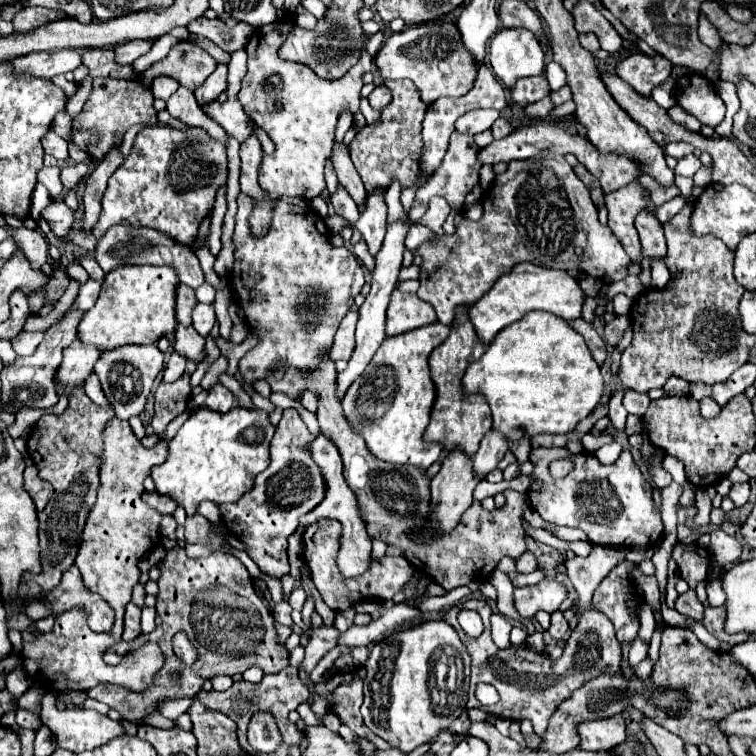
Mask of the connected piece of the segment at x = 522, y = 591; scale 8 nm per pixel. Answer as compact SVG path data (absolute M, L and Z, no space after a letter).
M542 579L530 587L516 587L514 589L514 607L522 617L534 617L536 611L544 609L554 613L560 603L566 599L564 585L558 581Z

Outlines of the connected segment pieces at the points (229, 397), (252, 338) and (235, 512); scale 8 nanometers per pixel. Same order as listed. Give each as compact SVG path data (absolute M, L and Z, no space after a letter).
M216 383L216 385L210 389L210 393L208 393L204 405L206 405L208 409L214 409L214 411L220 411L220 413L226 413L226 411L234 409L236 399L234 399L234 395L232 395L226 387L222 387L220 383Z
M216 321L211 335L216 337L216 343L222 351L222 355L228 357L228 375L236 375L238 373L238 361L242 359L242 355L246 355L246 351L250 351L250 347L254 347L254 343L258 343L258 335L254 335L254 331L248 331L248 337L240 343L240 345L234 345L234 343L228 343L219 334L219 323Z
M284 409L276 435L270 443L270 467L256 477L254 487L242 495L240 501L222 505L222 517L226 527L238 535L246 545L250 557L258 567L274 577L282 577L290 571L288 565L288 537L298 527L298 517L312 511L324 497L324 481L320 469L306 453L306 447L314 441L298 409Z

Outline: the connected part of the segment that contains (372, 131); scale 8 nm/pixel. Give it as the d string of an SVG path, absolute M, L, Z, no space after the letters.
M384 81L384 85L392 91L390 105L382 111L382 121L374 125L366 125L350 143L350 157L356 165L366 191L372 189L388 189L394 177L400 179L402 187L412 187L418 183L418 159L422 153L422 119L426 113L426 103L422 103L418 89L410 81Z

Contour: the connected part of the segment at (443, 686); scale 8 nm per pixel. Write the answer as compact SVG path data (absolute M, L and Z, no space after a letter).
M440 619L394 633L392 637L374 643L364 667L368 675L364 679L364 703L360 707L362 719L370 731L374 731L378 737L388 741L394 749L402 751L404 755L408 755L424 743L432 743L466 709L470 655L466 653L466 647L458 639L454 627Z

